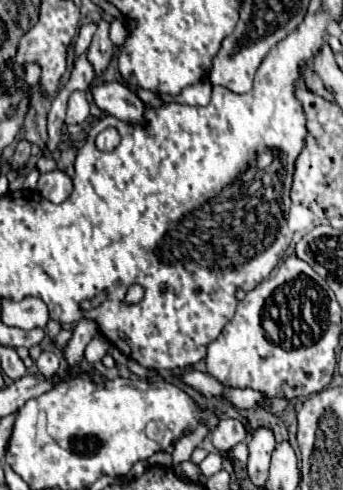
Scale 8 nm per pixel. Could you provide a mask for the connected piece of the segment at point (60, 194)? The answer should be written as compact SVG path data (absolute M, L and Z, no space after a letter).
M60 170L46 172L38 180L38 193L50 202L60 204L70 196L70 192L72 192L72 180L68 174L64 174Z

